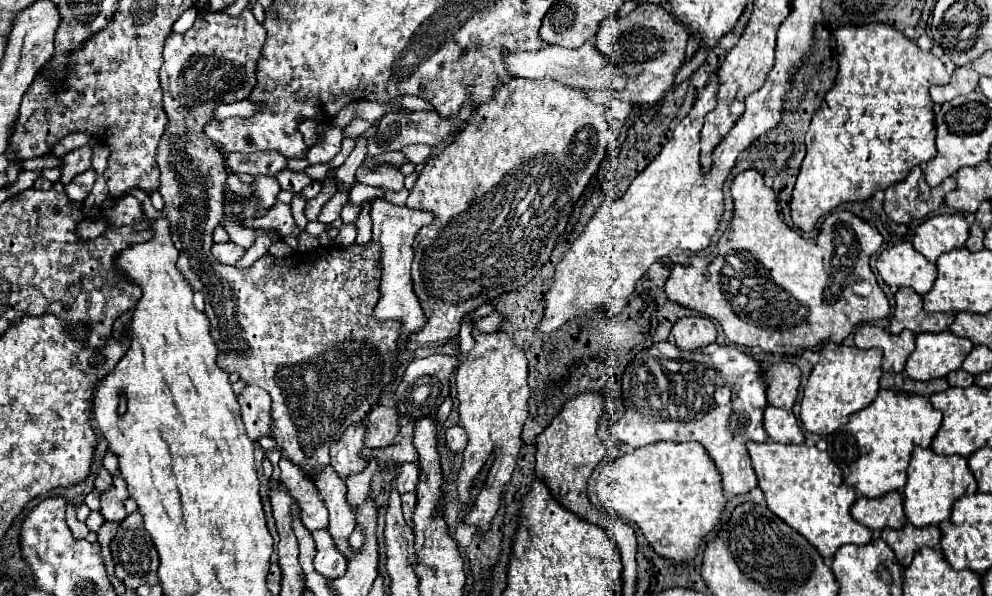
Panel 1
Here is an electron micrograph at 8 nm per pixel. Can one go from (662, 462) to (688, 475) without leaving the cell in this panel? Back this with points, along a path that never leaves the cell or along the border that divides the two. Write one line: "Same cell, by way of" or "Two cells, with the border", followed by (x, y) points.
Same cell, by way of (674, 476)

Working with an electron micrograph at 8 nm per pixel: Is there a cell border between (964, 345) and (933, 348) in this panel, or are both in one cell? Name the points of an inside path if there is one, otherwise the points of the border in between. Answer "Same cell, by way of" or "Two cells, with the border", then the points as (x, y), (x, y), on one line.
Same cell, by way of (944, 338)

